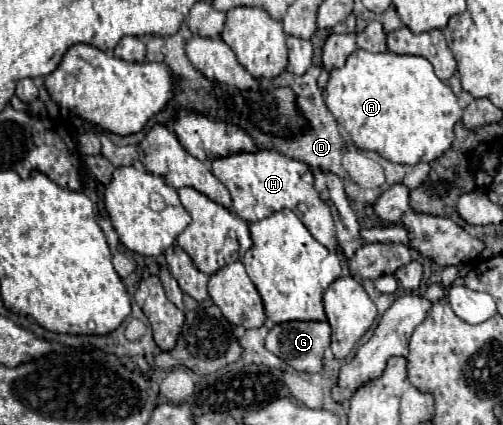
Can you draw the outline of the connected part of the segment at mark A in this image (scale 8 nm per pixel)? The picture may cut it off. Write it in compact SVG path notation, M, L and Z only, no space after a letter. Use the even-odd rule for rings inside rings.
M356 50L348 56L342 68L330 72L326 84L326 106L334 118L346 128L352 142L360 150L374 150L394 164L416 166L418 162L432 162L442 156L454 140L454 124L462 118L462 108L450 86L432 70L432 64L420 56L400 56L394 52L372 54L368 50Z

